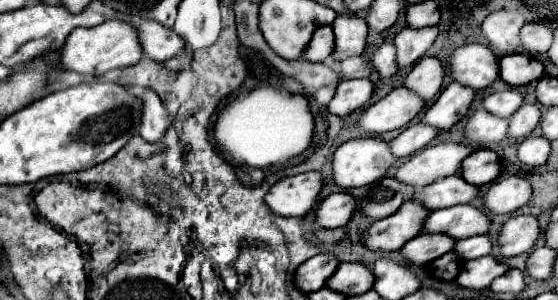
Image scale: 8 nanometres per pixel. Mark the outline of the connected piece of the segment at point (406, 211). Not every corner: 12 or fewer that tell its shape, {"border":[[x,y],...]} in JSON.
{"border":[[408,201],[370,223],[360,241],[370,251],[398,251],[420,233],[428,211]]}

